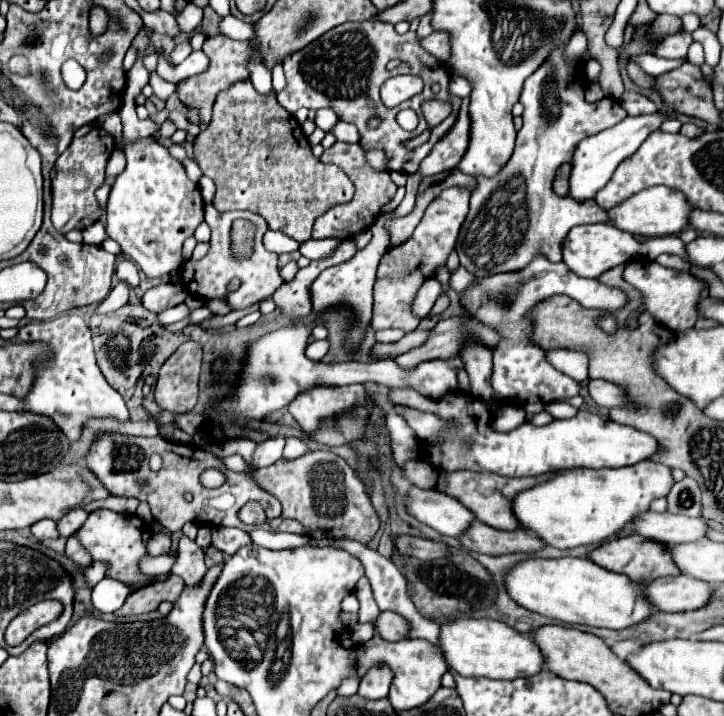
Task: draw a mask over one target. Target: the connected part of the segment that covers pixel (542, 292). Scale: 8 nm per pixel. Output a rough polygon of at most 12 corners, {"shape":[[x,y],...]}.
{"shape":[[543,255],[475,277],[459,305],[499,333],[493,401],[579,393],[545,359],[527,313],[553,295],[615,311],[625,293]]}

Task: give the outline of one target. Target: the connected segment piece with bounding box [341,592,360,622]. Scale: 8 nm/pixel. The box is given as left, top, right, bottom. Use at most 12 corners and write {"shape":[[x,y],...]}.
{"shape":[[354,592],[341,603],[341,613],[357,613],[359,601]]}

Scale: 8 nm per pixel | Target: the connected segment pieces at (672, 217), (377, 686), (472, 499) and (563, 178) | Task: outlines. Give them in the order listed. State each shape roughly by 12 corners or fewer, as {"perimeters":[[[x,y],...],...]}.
{"perimeters":[[[663,185],[607,209],[609,223],[643,237],[677,235],[691,205]],[[375,663],[361,679],[359,695],[381,699],[389,695],[393,671]],[[447,473],[443,493],[495,529],[519,527],[511,499],[547,479]],[[561,165],[553,179],[557,195],[569,193],[569,165]]]}

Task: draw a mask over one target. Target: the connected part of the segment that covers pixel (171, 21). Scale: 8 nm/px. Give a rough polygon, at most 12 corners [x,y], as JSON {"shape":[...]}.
{"shape":[[141,11],[145,27],[169,37],[179,35],[175,17]]}

